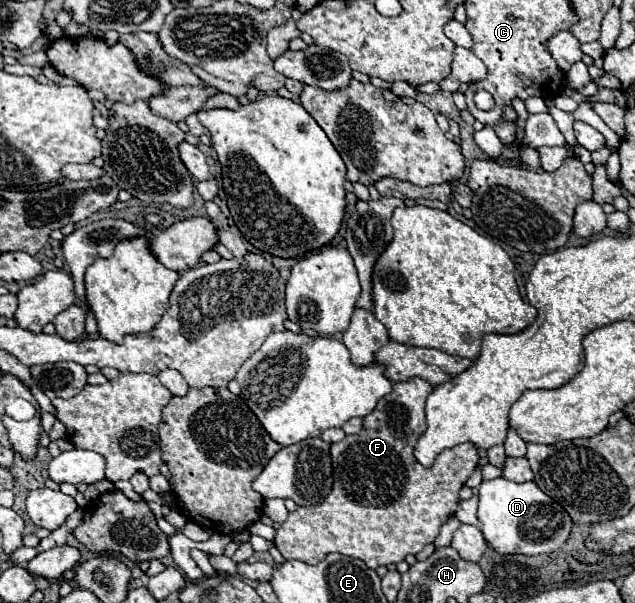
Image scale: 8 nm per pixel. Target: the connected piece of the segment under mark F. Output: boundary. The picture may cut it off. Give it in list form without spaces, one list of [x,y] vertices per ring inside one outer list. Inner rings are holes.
[[[423,379],[395,383],[393,391],[385,395],[373,413],[365,417],[363,431],[359,435],[347,435],[341,443],[331,445],[335,477],[331,493],[315,507],[297,507],[277,529],[273,543],[285,559],[299,559],[303,563],[315,565],[329,553],[341,553],[361,559],[369,569],[377,569],[379,565],[399,563],[409,553],[417,555],[425,545],[435,541],[439,527],[455,513],[459,503],[459,489],[477,467],[479,455],[471,443],[465,443],[449,451],[441,451],[431,467],[421,467],[421,463],[413,459],[413,443],[425,429],[425,399],[431,391],[433,387]]]

